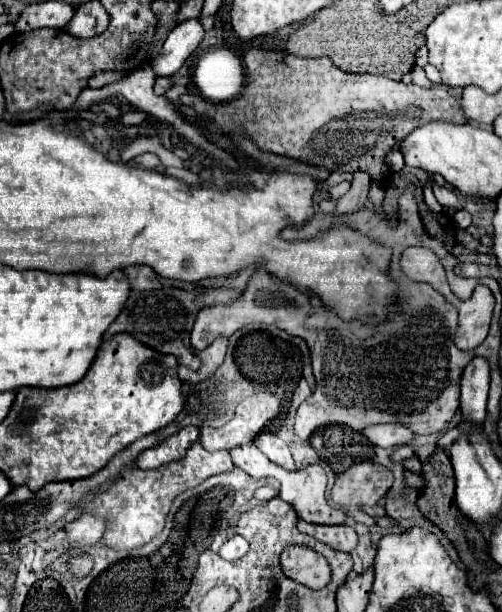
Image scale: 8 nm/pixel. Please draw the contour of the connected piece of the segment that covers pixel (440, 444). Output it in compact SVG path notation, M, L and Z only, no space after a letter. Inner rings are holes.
M457 426L455 430L449 430L449 432L445 432L445 434L443 434L443 436L437 440L437 444L435 444L435 446L437 446L437 448L443 448L443 450L447 450L447 448L449 448L449 446L451 446L451 444L453 444L453 442L455 442L455 440L461 436L461 434L463 434L463 432L461 432L461 428Z

